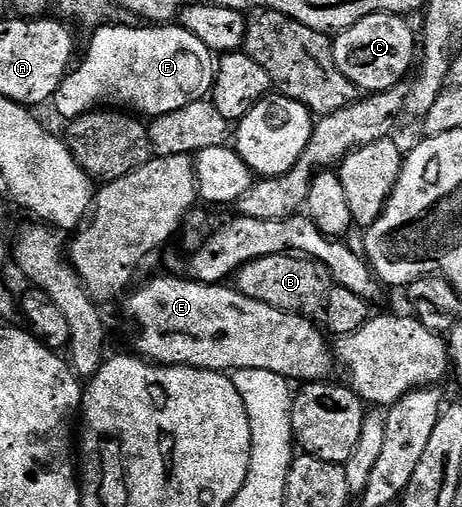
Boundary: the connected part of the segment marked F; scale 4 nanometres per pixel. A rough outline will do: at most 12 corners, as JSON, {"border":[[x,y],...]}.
{"border":[[178,24],[104,25],[51,99],[64,120],[204,99],[215,58]]}

